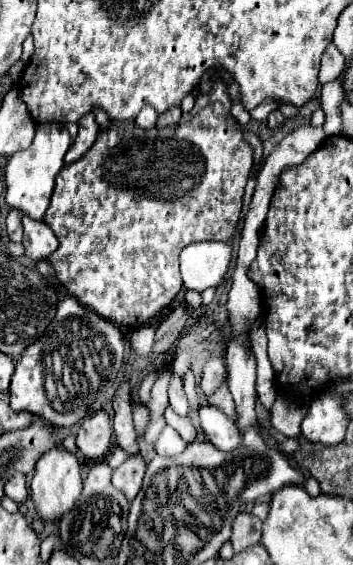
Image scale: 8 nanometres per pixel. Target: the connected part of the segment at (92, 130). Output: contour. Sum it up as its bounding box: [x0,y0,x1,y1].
[65,114,99,164]

